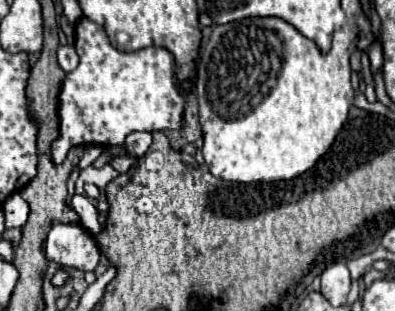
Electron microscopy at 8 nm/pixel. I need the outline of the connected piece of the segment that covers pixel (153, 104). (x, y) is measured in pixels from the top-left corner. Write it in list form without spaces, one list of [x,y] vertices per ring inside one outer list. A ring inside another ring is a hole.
[[[81,18],[75,24],[75,48],[79,66],[65,76],[59,92],[59,136],[53,140],[55,164],[61,164],[73,146],[117,146],[135,130],[183,128],[185,96],[179,90],[177,62],[169,50],[149,46],[135,52],[119,52],[111,46],[103,26],[97,26],[89,18]]]

